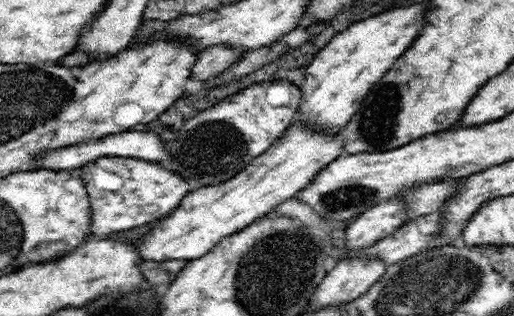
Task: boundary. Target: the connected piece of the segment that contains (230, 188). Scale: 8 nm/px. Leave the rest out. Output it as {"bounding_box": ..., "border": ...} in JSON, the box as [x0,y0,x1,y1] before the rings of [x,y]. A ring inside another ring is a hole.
{"bounding_box":[138,118,343,260],"border":[[[296,118],[293,125],[285,131],[280,138],[274,141],[274,144],[253,158],[237,175],[234,175],[228,182],[222,182],[218,186],[208,186],[208,188],[198,188],[194,192],[190,192],[184,202],[180,202],[180,206],[172,212],[172,216],[164,218],[162,222],[158,222],[148,236],[142,238],[140,246],[138,246],[138,254],[144,260],[194,260],[204,256],[206,252],[210,252],[220,238],[230,236],[238,230],[252,225],[254,221],[261,219],[268,212],[273,212],[276,206],[292,196],[296,196],[300,190],[304,190],[304,186],[308,186],[308,182],[332,160],[338,158],[343,148],[343,140],[341,134],[329,134],[323,130],[313,130],[311,126],[303,124],[301,120]]]}

